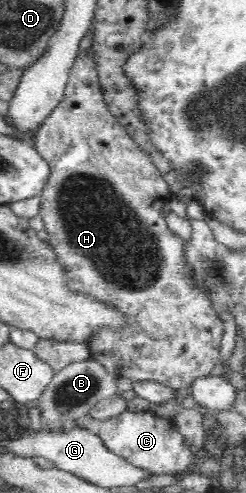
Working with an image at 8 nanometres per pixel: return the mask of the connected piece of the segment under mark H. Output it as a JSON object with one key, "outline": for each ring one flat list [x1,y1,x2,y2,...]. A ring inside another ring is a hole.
{"outline":[[93,46,89,47,86,53,78,57,70,69,69,79,66,89,62,95,62,101,50,111,46,119,38,125,35,132,34,146,37,152,44,158,44,161,50,165,51,174,46,182,42,193,40,193,40,217,44,221,44,229,50,234,49,247,52,253,58,255,58,262,62,263,64,285,71,293,76,296,90,296,92,301,98,301,107,308,115,309,120,314,120,325,98,326,90,331,87,335,86,345,90,348,91,357,100,362,108,373,118,376,127,376,131,382,154,381,162,383,174,390,190,388,192,383,200,377,211,375,218,368,218,359,220,359,220,341,224,333,224,323,218,311,214,310,214,301,210,297,210,291,198,283,194,278,194,267,190,266,189,259,186,258,186,242,174,230,169,228,166,218,160,214,161,207,171,199,171,191,164,179,164,174,156,167,156,164,150,160,148,152,144,152,134,141,134,138,128,133,128,130,118,123,114,114,105,104,105,95,101,90,99,83,99,73,97,70,96,50]]}

